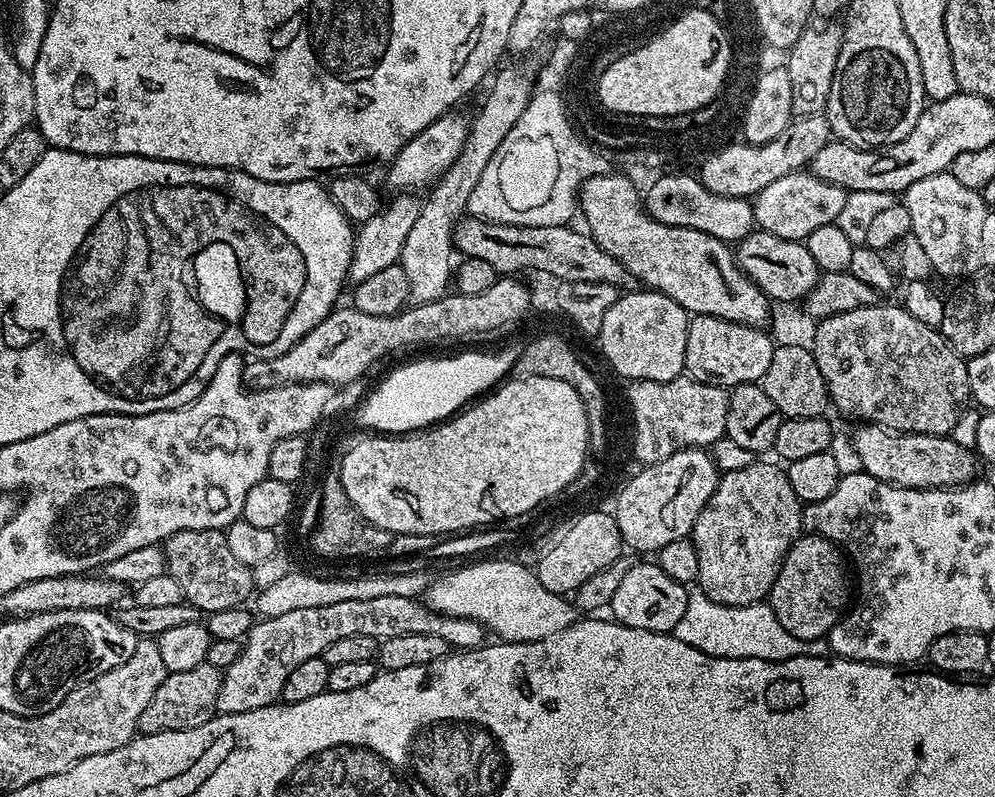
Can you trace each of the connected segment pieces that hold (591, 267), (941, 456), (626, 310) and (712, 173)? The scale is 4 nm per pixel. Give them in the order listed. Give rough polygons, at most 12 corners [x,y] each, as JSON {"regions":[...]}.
{"regions":[[[465,215],[452,243],[497,274],[633,287],[630,270],[568,224]],[[952,436],[851,437],[864,471],[899,488],[958,488],[977,453]],[[628,290],[602,318],[608,364],[628,382],[684,372],[689,313]],[[824,114],[793,119],[765,144],[728,142],[698,178],[719,196],[755,197],[807,169],[830,143]]]}

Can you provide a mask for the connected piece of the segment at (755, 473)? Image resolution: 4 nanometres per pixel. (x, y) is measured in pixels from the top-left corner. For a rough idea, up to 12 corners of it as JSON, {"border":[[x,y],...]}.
{"border":[[776,464],[725,471],[692,527],[699,591],[767,601],[805,531]]}

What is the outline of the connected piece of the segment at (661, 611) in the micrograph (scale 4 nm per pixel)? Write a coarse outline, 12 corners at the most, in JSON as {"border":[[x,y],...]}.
{"border":[[655,562],[618,585],[611,619],[671,633],[689,589]]}

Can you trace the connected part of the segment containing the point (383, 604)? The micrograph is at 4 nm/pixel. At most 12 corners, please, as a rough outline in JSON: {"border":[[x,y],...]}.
{"border":[[414,596],[354,598],[253,623],[217,713],[277,703],[301,662],[353,634],[435,634],[478,648],[478,622]]}

